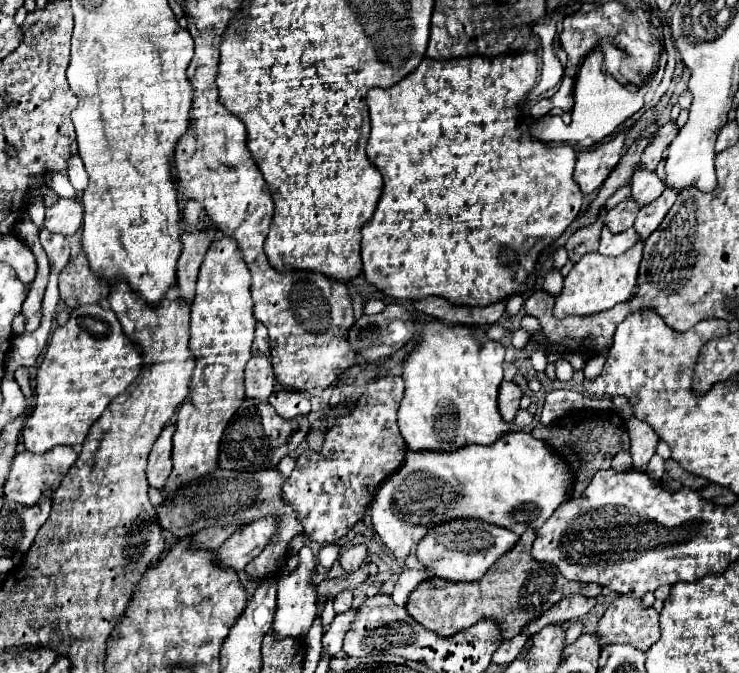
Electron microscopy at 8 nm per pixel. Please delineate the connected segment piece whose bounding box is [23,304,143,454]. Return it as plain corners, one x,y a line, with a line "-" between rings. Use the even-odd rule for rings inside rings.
99,304
75,308
67,324
53,332
39,366
35,378
35,408
23,426
25,448
33,454
43,454
59,444
83,444
91,424
115,396
127,390
139,376
141,366
141,348
123,334
113,310

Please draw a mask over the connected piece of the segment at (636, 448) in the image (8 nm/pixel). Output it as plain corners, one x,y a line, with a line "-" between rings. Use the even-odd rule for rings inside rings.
637,418
627,420
627,430
631,436
631,456
633,456
633,468
645,472
647,462
655,454
655,448
659,444
659,436
653,432
651,426

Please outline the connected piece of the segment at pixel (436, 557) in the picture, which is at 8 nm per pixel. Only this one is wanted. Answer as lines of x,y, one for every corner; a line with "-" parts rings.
453,518
443,522
441,526
435,526
433,530
423,536
423,540
417,544
417,560
435,572
437,578
445,578
451,582
475,582
479,580
487,568
503,556
507,550
511,550
517,542
517,534
513,534
507,528
469,520
469,518

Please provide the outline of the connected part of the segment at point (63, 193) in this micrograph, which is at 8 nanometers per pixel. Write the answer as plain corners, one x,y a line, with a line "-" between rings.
61,172
47,174
45,176
45,184
61,198
77,198
77,190
71,186
67,174
61,174

